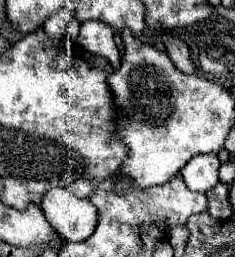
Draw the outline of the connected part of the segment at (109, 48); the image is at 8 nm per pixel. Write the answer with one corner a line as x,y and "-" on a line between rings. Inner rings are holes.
84,22
82,28
80,28
78,42
86,52
108,58
114,68
120,66
120,52
114,44
114,32
108,24
104,24
104,22

